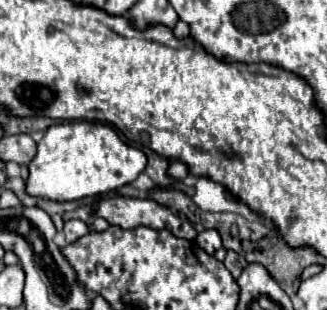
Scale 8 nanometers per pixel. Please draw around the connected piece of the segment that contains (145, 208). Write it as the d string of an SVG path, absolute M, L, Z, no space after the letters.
M121 195L101 199L93 215L103 217L111 225L119 225L125 229L133 229L139 225L157 229L157 223L161 223L161 229L169 229L177 237L183 237L189 241L197 237L197 231L187 219L179 217L171 209L165 209L153 199L133 199L133 197L121 197Z

